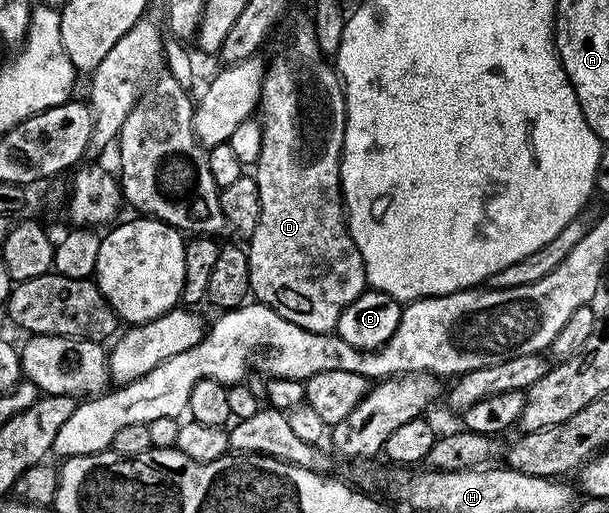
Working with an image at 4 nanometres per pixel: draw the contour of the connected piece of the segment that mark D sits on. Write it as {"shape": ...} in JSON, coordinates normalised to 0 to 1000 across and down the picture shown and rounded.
{"shape":[[[509,47],[498,49],[478,72],[478,88],[471,88],[445,119],[445,129],[437,129],[429,150],[429,164],[422,183],[422,205],[432,212],[429,226],[429,302],[419,312],[415,324],[415,343],[422,357],[422,380],[429,380],[429,427],[409,464],[404,480],[406,503],[409,505],[409,552],[412,554],[411,577],[427,595],[438,595],[455,614],[475,622],[475,630],[488,630],[501,645],[516,649],[544,649],[550,639],[553,622],[586,575],[593,575],[596,565],[604,561],[603,530],[593,505],[593,489],[576,464],[576,452],[570,441],[570,409],[563,405],[563,366],[560,365],[560,302],[563,300],[563,281],[567,279],[567,240],[570,238],[570,203],[563,183],[563,160],[553,140],[552,129],[544,127],[539,113],[527,99],[527,92],[517,74],[517,58]]]}

